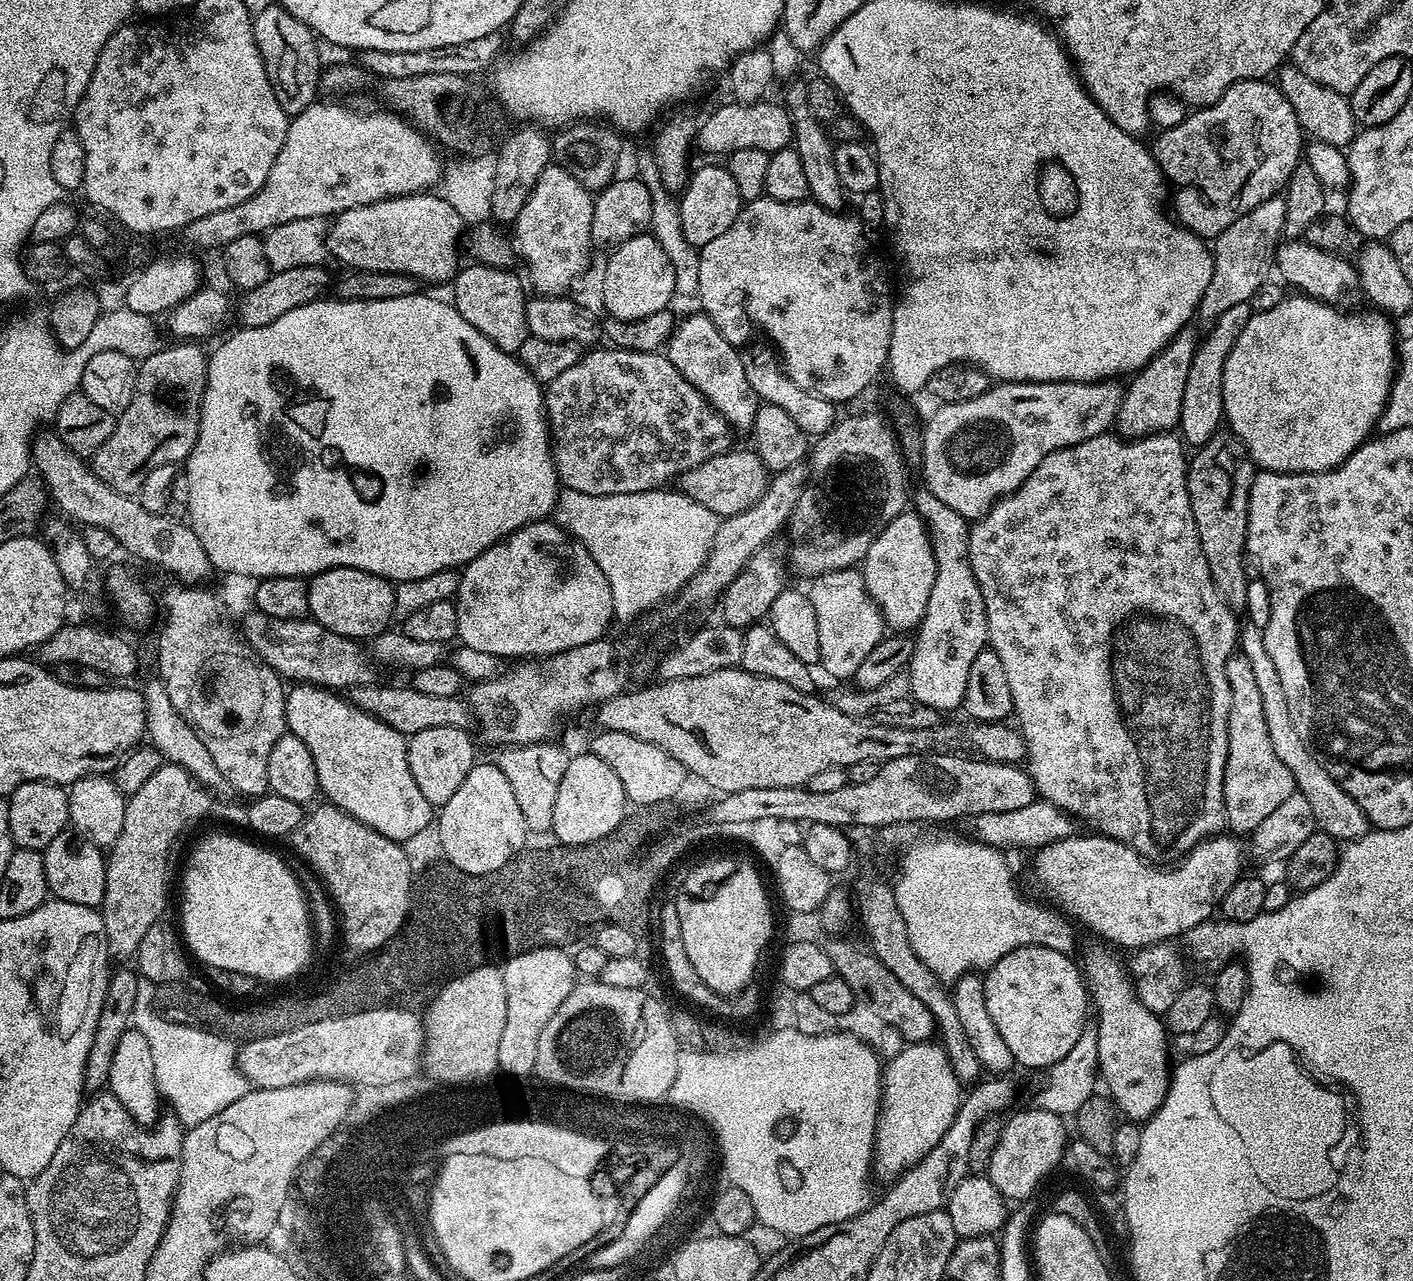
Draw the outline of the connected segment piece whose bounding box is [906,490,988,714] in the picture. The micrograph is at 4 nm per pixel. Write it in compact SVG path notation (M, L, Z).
M921 490L914 496L914 511L922 518L928 531L930 546L934 550L936 573L934 587L930 590L930 602L926 602L926 614L920 619L914 632L916 645L914 654L906 669L906 675L914 698L919 704L928 704L941 714L947 714L951 708L959 709L964 703L966 677L970 674L970 665L980 652L985 651L988 644L988 623L986 622L986 606L982 602L982 590L974 578L974 570L968 557L969 521L965 520L958 510L950 510L946 502L941 502L932 492Z

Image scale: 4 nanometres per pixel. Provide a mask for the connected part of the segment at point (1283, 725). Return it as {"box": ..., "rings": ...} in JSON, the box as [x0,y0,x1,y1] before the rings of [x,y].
{"box":[1238,618,1371,842],"rings":[[[1246,618],[1241,619],[1238,624],[1238,648],[1250,662],[1250,666],[1253,667],[1254,682],[1257,683],[1258,690],[1261,691],[1262,712],[1265,715],[1266,728],[1269,731],[1270,744],[1274,749],[1274,754],[1290,770],[1297,791],[1302,793],[1306,802],[1309,803],[1317,829],[1330,834],[1338,842],[1359,840],[1371,829],[1371,824],[1362,813],[1362,808],[1330,778],[1323,763],[1311,749],[1305,746],[1298,732],[1294,730],[1281,678],[1278,675],[1278,670],[1274,667],[1274,662],[1270,659],[1269,652],[1265,649],[1263,629],[1255,626],[1254,622],[1250,622]]]}

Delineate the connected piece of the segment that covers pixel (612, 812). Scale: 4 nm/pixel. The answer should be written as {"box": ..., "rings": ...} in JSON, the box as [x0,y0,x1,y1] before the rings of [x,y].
{"box":[551,754,626,845],"rings":[[[591,754],[573,755],[558,786],[551,835],[557,836],[556,840],[561,845],[589,844],[601,840],[626,819],[624,804],[626,797],[622,782],[618,782],[618,774],[614,774],[614,770],[610,770],[602,758]]]}

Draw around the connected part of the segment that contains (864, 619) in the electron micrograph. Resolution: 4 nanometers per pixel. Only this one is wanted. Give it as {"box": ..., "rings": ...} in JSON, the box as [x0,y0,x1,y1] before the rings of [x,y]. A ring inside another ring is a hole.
{"box":[807,568,884,682],"rings":[[[856,568],[834,570],[815,577],[811,584],[807,593],[818,618],[819,667],[825,668],[836,682],[847,681],[856,673],[866,654],[884,639],[884,619],[866,590],[863,571]]]}

